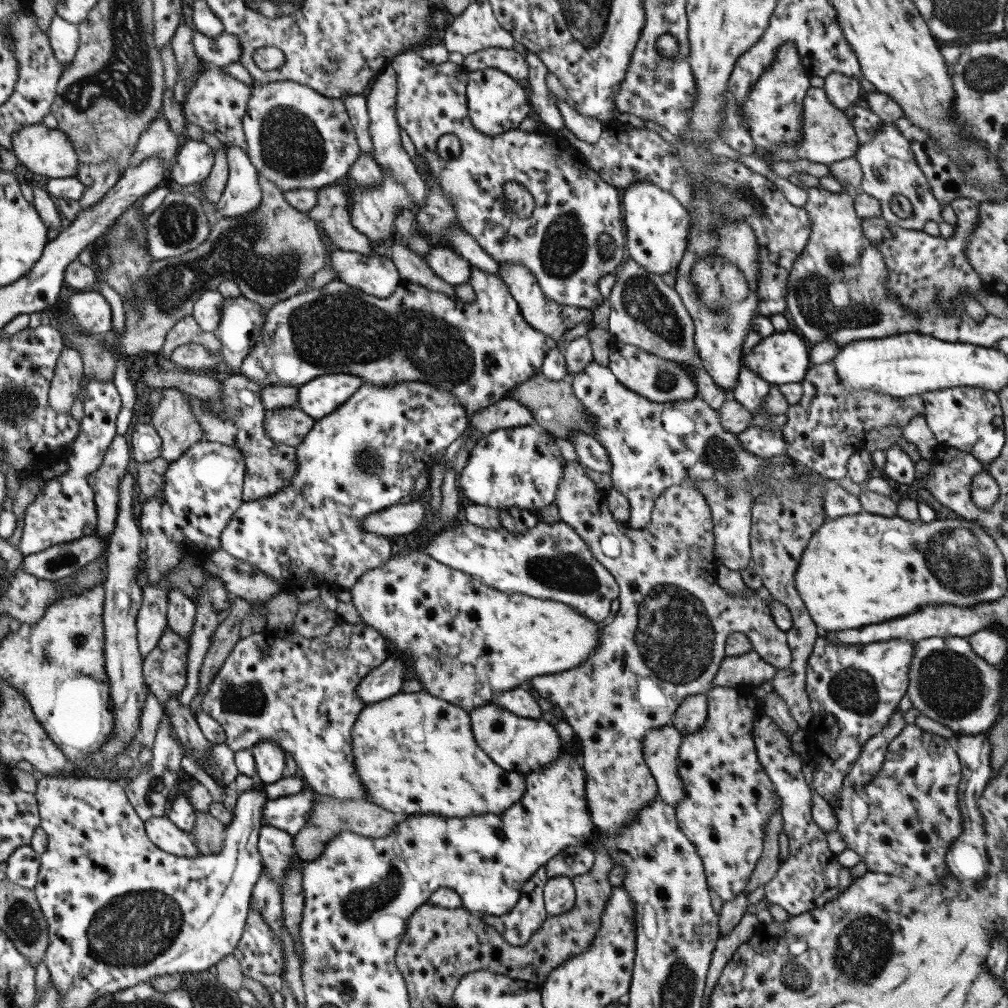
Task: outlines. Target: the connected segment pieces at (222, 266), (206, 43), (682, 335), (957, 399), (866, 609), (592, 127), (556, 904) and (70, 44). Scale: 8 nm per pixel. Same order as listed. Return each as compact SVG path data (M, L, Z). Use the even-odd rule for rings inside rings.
M259 177L261 203L237 216L218 216L208 237L197 248L178 257L151 261L141 281L131 285L131 297L123 297L125 329L115 335L113 329L101 337L121 354L159 352L167 331L192 311L193 301L221 281L233 281L240 294L261 305L267 312L271 305L305 288L315 272L329 263L329 248L317 223L285 201L282 192L269 180ZM137 296L137 299L135 299Z
M193 31L192 35L193 52L204 64L221 68L233 62L239 62L241 46L237 36L223 32L219 36L205 37L196 31Z
M627 256L615 273L617 279L607 296L608 332L623 344L633 344L647 354L659 356L680 366L688 366L696 394L710 408L718 410L726 401L731 400L702 368L693 342L693 322L674 287L667 286L661 281L660 275L649 272Z
M954 387L925 392L920 395L923 404L923 415L927 427L938 442L967 452L983 463L987 468L1004 444L1004 427L1002 424L1002 410L997 396L983 388Z
M861 511L857 514L850 514L845 516L838 516L836 519L828 519L821 523L821 526L809 537L805 549L801 553L801 559L797 563L795 569L795 590L799 594L808 615L813 624L819 631L844 631L850 628L864 627L873 623L880 623L889 619L895 619L899 616L907 615L926 604L945 604L955 605L957 607L973 606L973 604L981 602L989 602L997 600L1005 596L1006 593L1006 565L1003 560L999 548L997 548L993 538L989 534L985 534L985 528L970 522L965 519L938 519L931 520L931 522L909 522L903 520L896 514L893 516L881 516Z
M552 93L551 96L553 96L556 106L559 109L564 127L579 140L591 144L591 146L595 144L605 126L601 122L597 122L597 120L591 120L587 116L577 114L565 101L558 99Z
M567 876L549 878L542 889L546 915L557 916L569 912L574 906L574 887Z
M54 13L46 35L49 47L51 47L53 55L57 57L57 61L61 65L68 65L73 60L75 50L77 50L79 38L77 25L70 24L70 22Z

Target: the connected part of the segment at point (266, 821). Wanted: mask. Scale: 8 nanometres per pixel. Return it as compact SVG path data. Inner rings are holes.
M301 790L297 794L267 800L261 809L262 824L279 828L293 836L305 825L311 807L313 807L312 790Z

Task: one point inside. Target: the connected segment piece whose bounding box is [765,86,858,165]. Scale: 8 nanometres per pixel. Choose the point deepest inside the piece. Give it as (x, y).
(827, 136)

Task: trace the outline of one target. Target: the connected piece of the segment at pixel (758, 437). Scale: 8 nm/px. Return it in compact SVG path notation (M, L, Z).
M750 427L736 436L738 444L761 459L771 456L786 456L785 440L779 429Z

